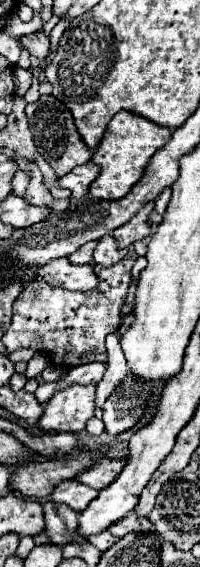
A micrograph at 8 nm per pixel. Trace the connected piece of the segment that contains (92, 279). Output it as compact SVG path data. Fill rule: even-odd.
M69 258L51 260L41 268L41 278L49 286L61 286L67 290L93 290L97 286L97 274L91 264L75 266Z

